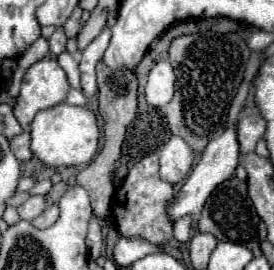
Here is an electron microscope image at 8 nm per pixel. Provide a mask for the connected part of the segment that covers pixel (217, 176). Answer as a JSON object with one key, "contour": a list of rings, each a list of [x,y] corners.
{"contour":[[[237,122],[229,124],[217,138],[213,138],[207,148],[203,150],[203,156],[199,160],[199,164],[191,170],[189,178],[183,182],[181,190],[175,194],[175,198],[169,202],[167,210],[169,210],[169,216],[173,220],[181,218],[183,214],[199,214],[203,210],[203,204],[207,202],[207,196],[223,182],[223,180],[229,180],[235,172],[235,168],[239,166],[239,158],[241,158],[241,152],[239,152],[239,140],[235,136],[235,128],[237,128]]]}

